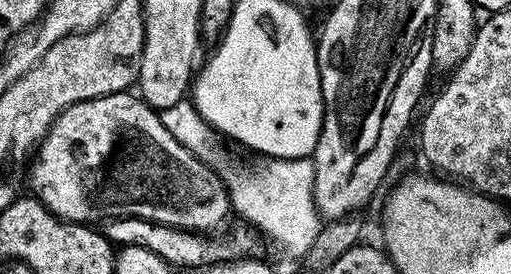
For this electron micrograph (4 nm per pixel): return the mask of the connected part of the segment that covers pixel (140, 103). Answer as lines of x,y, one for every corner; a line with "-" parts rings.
129,90
116,92
112,95
98,96
95,99
82,100
79,103
64,109
54,119
50,131
43,136
36,147
38,156
34,159
34,164
30,167
30,187
35,196
42,200
43,205
47,207
53,215
66,219
69,223
85,223
87,225
97,224
97,219
109,221
111,219
147,219
153,223
163,223
169,227
178,227
181,231
196,231
199,233
214,233
227,226
226,218
232,215
230,206
230,192
227,191
225,182
210,168
203,160
198,159
168,129
164,129
162,117
159,112
150,107
146,100

